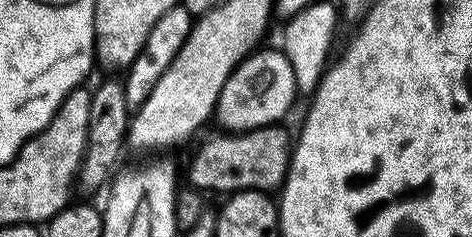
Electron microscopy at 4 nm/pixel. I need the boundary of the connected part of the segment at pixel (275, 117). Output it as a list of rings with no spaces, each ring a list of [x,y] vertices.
[[[275,49],[252,52],[229,75],[214,111],[224,130],[245,133],[249,129],[261,129],[264,125],[282,122],[282,117],[290,111],[297,98],[293,67],[287,54]]]

